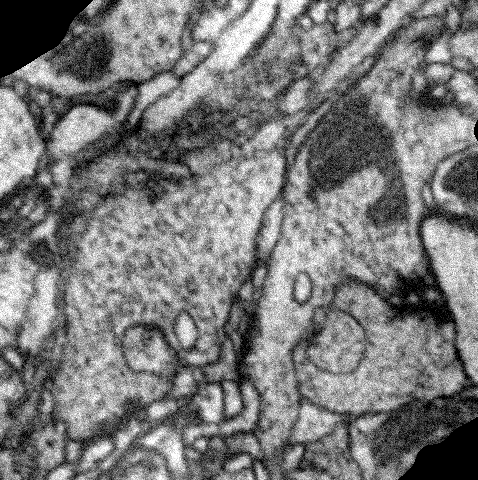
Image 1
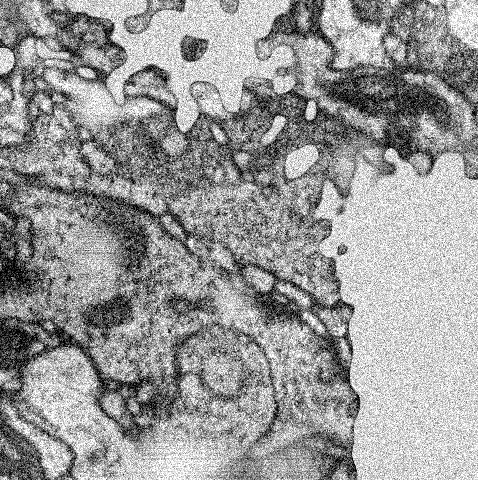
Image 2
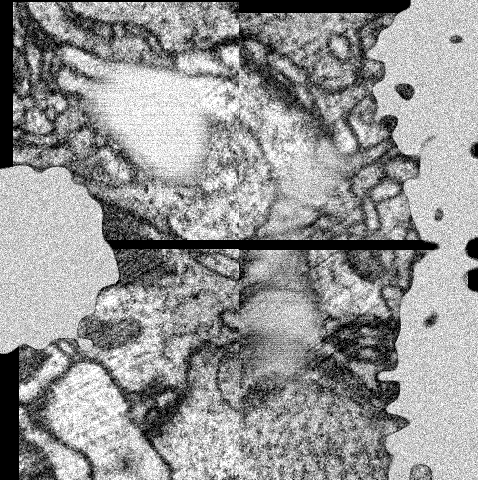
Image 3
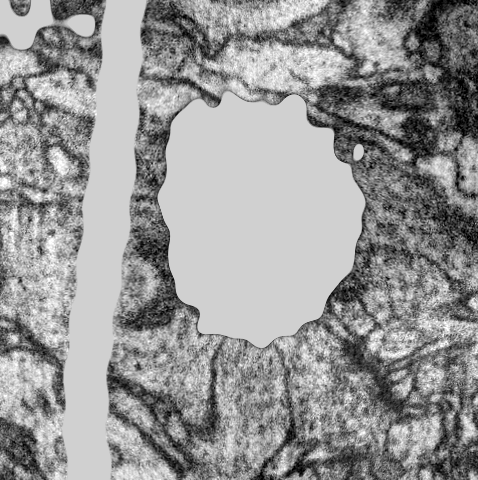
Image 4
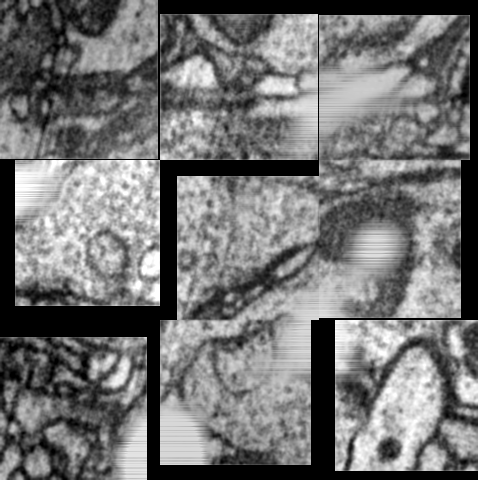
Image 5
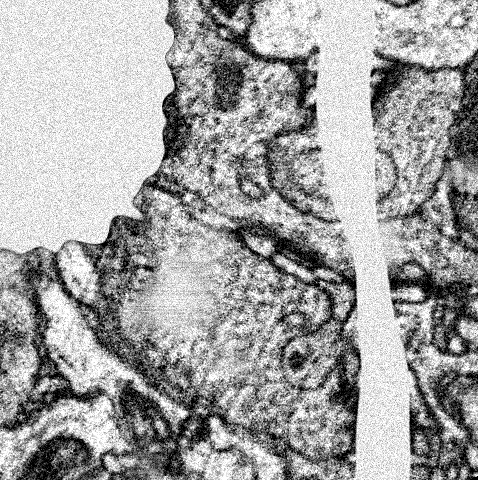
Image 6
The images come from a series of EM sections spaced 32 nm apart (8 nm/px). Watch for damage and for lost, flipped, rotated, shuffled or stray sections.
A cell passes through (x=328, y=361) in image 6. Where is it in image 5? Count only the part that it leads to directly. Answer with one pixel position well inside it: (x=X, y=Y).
(x=109, y=257)

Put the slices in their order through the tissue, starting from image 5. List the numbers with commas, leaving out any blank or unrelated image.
5, 1, 3, 6, 2, 4

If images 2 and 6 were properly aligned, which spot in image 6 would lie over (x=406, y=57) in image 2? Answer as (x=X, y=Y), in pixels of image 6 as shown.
(x=125, y=466)

